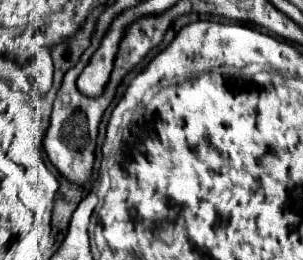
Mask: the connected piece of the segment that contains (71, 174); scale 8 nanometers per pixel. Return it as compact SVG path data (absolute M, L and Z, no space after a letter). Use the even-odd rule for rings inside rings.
M82 64L74 66L64 74L62 86L56 94L54 106L52 106L52 116L50 116L50 126L44 136L44 150L52 164L72 182L84 184L92 176L92 164L94 164L94 148L96 148L96 136L98 136L98 124L108 108L112 98L86 98L78 88L76 88L76 78L82 72Z

